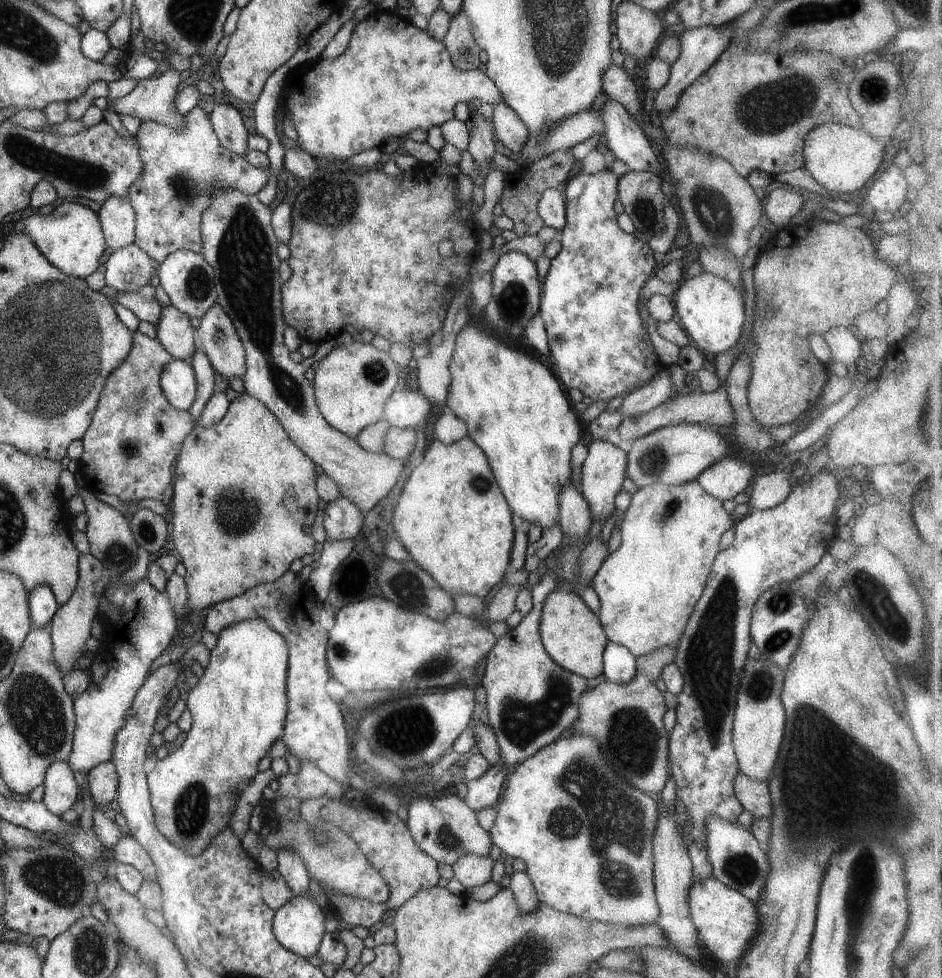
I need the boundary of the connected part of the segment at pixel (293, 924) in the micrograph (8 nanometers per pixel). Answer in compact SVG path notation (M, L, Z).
M296 895L275 910L272 930L284 948L308 958L315 954L326 932L324 922L325 916L317 904Z

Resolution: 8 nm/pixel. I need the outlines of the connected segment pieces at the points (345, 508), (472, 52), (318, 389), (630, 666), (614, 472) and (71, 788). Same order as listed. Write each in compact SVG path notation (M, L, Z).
M346 497L331 500L323 516L326 540L352 539L358 535L363 524L364 513Z
M463 6L462 9L456 11L451 16L451 21L449 24L449 29L443 38L443 43L446 45L447 51L449 52L452 62L461 70L469 71L472 69L478 69L480 66L480 54L481 48L476 44L475 38L473 37L471 31L471 20L468 18L466 11Z
M353 341L352 344L338 345L337 348L334 348L316 365L313 380L316 402L320 412L324 415L330 426L347 434L349 437L356 438L357 434L366 425L383 420L384 405L386 400L396 390L401 373L400 367L392 360L388 352L381 351L374 347L372 343Z
M608 641L603 652L603 674L608 681L628 684L637 673L637 658L626 645Z
M604 439L588 441L587 447L588 456L581 466L583 474L581 493L588 503L593 521L600 519L606 521L616 509L614 506L614 497L622 490L622 482L627 477L628 455L623 449Z
M54 761L48 767L43 782L45 793L43 803L56 816L72 808L76 799L81 796L81 789L74 779L74 771L68 761Z

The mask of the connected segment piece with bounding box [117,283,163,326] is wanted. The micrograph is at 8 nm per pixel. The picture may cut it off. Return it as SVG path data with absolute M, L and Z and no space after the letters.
M149 283L135 291L118 291L117 302L132 310L140 322L146 320L154 326L156 326L163 309L156 299L154 287Z

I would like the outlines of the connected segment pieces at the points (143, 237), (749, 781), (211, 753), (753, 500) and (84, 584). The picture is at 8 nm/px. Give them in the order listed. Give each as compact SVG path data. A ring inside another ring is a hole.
M198 105L185 114L183 123L178 128L173 129L170 125L156 121L141 121L135 136L143 162L143 175L138 175L130 185L128 196L135 212L135 243L154 260L156 268L170 253L178 249L201 254L201 216L215 189L236 189L247 195L256 195L268 181L269 168L254 168L245 155L235 155L219 143L211 118Z
M740 772L735 774L733 785L736 798L753 817L767 819L771 817L773 804L769 784L766 781L757 781Z
M250 619L236 623L222 632L219 632L216 647L210 651L210 660L204 669L204 674L199 678L198 684L192 689L186 689L184 694L187 700L187 709L191 712L193 723L186 734L185 741L181 747L175 751L171 751L163 760L156 762L153 770L147 774L147 783L149 786L149 793L151 796L151 803L153 806L153 813L158 832L166 838L170 844L176 848L189 852L190 855L198 855L203 850L206 850L216 835L219 835L229 824L236 804L242 794L242 791L252 782L256 773L260 771L258 764L263 758L267 758L270 749L274 743L282 736L285 729L285 722L287 717L287 670L289 663L289 646L287 645L285 637L273 631L269 624L262 619Z
M777 470L752 480L752 492L748 502L750 510L771 509L786 500L793 487L788 479L784 471Z
M90 553L79 556L79 579L76 588L70 598L63 605L59 605L49 624L54 660L59 666L63 677L67 672L74 670L72 666L77 659L88 655L84 644L92 636L90 634L92 620L99 616L98 604L100 604L100 598L112 580L114 580L112 575L97 558L94 558Z

